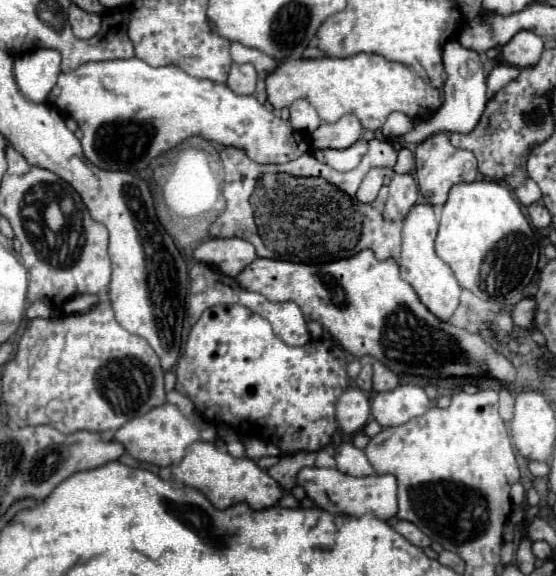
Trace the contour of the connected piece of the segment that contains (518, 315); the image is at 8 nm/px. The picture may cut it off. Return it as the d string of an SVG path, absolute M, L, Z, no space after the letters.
M520 300L510 310L512 310L512 318L514 318L514 322L518 326L534 328L534 310L536 310L536 302L534 300Z

